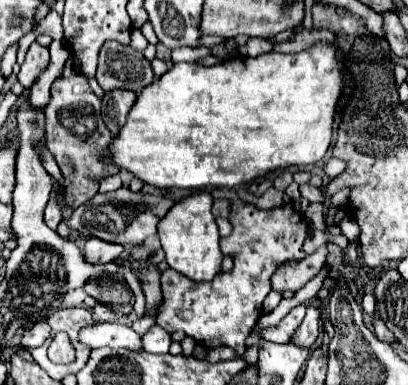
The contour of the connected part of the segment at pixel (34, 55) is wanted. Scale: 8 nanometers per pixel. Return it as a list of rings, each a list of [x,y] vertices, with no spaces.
[[[33,43],[27,51],[27,57],[21,65],[21,71],[17,75],[19,83],[23,87],[31,87],[37,79],[37,75],[41,75],[41,71],[45,71],[45,67],[49,65],[49,47],[43,47],[41,43]]]

